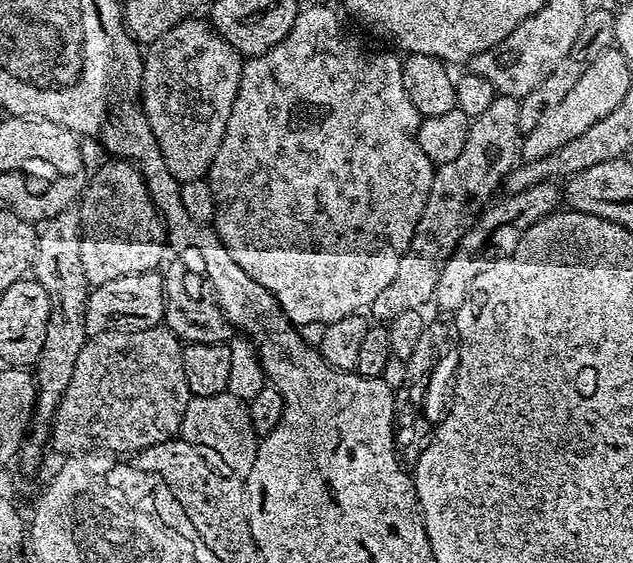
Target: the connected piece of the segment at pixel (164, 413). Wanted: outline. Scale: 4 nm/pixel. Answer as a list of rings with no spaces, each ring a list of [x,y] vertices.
[[[163,325],[142,329],[141,331],[107,331],[91,336],[82,345],[82,353],[78,353],[78,362],[74,365],[74,374],[70,376],[70,385],[66,385],[66,393],[56,406],[56,416],[50,424],[50,447],[61,451],[61,456],[79,455],[90,451],[115,453],[114,451],[133,451],[139,453],[148,447],[158,445],[167,439],[175,439],[180,434],[182,417],[186,413],[186,405],[194,396],[190,393],[190,385],[186,385],[186,369],[182,369],[182,341],[168,327]]]

